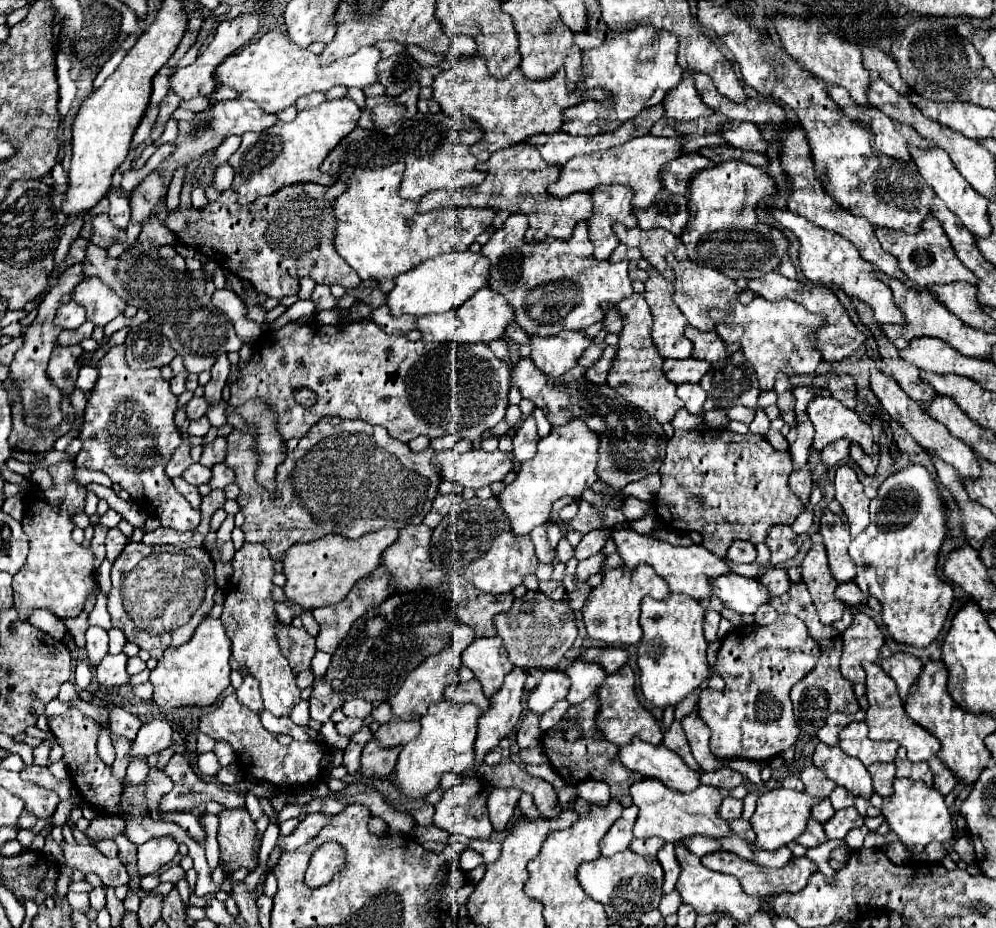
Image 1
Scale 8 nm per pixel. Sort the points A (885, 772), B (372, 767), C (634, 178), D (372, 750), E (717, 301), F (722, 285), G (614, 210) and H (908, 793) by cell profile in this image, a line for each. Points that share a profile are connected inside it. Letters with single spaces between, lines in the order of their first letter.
A
B D
C
E F
G
H

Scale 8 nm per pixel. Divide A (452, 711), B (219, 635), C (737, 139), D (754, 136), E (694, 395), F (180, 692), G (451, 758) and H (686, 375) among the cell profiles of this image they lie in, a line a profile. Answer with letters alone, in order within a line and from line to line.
A G
B F
C D
E
H

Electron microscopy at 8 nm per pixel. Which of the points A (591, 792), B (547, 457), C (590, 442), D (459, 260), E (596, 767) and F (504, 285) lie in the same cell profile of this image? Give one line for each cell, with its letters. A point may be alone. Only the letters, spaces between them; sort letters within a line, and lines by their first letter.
A
B C
D
E
F

